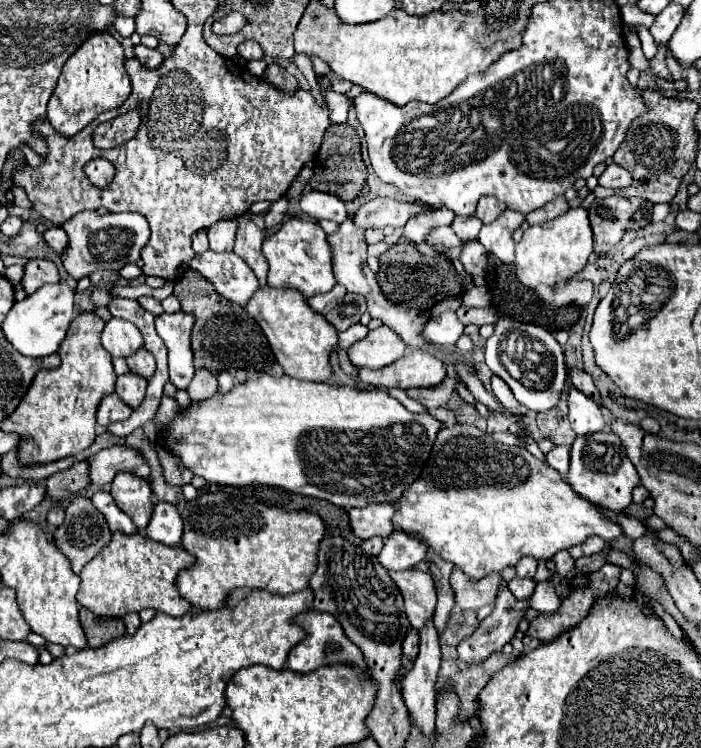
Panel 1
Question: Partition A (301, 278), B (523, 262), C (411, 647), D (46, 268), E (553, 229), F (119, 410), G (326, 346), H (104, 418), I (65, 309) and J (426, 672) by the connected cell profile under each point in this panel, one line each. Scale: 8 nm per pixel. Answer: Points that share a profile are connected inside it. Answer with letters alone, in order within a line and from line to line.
A
B E
C
D
F H
G
I
J

